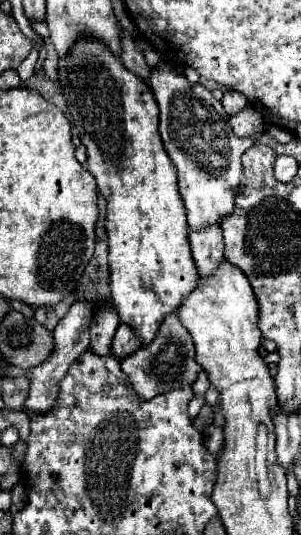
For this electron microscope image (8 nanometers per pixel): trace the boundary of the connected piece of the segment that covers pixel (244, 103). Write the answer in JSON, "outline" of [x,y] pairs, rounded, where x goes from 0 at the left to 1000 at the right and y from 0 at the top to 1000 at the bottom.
{"outline":[[[748,172],[734,194],[741,194],[741,202],[748,202],[748,209],[761,217],[781,217],[781,209],[794,209],[801,202],[827,198],[827,187],[807,176],[794,176],[794,172]]]}

